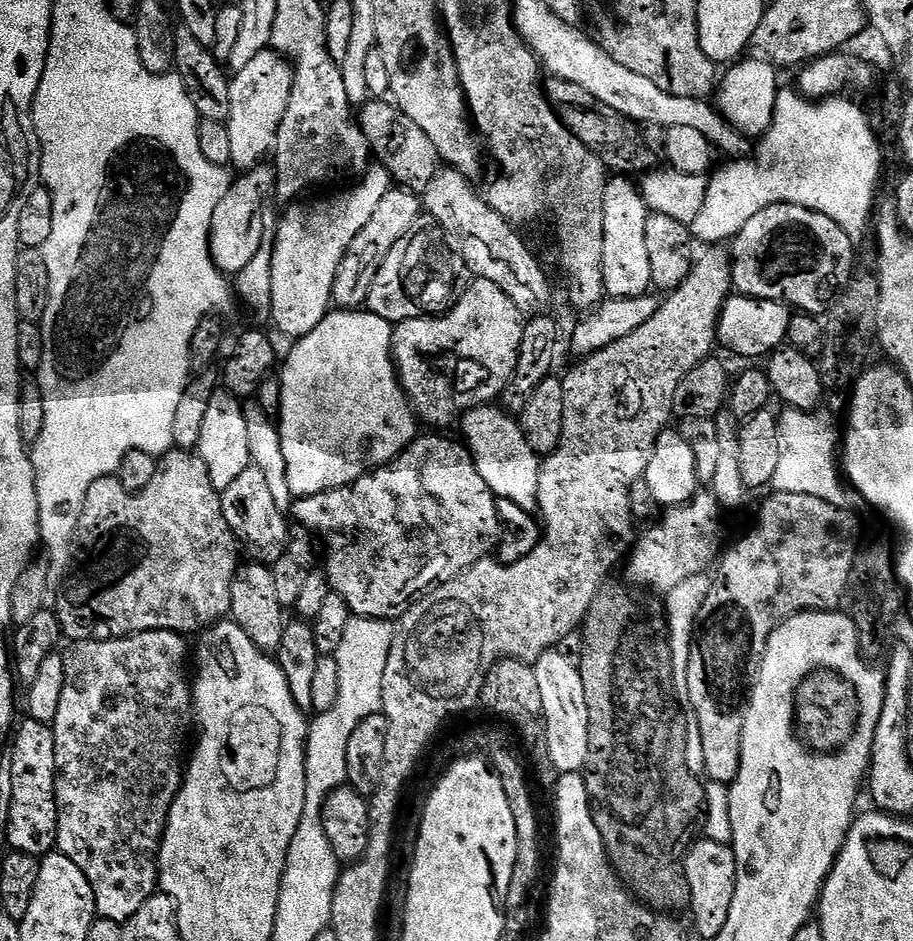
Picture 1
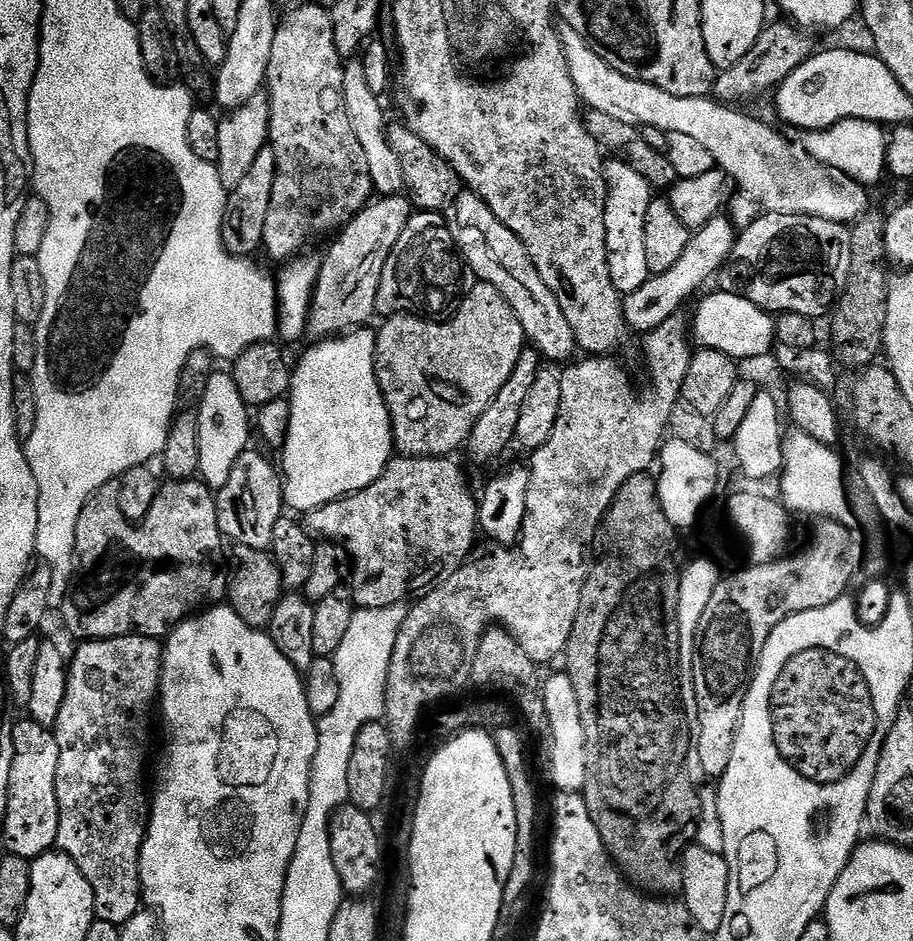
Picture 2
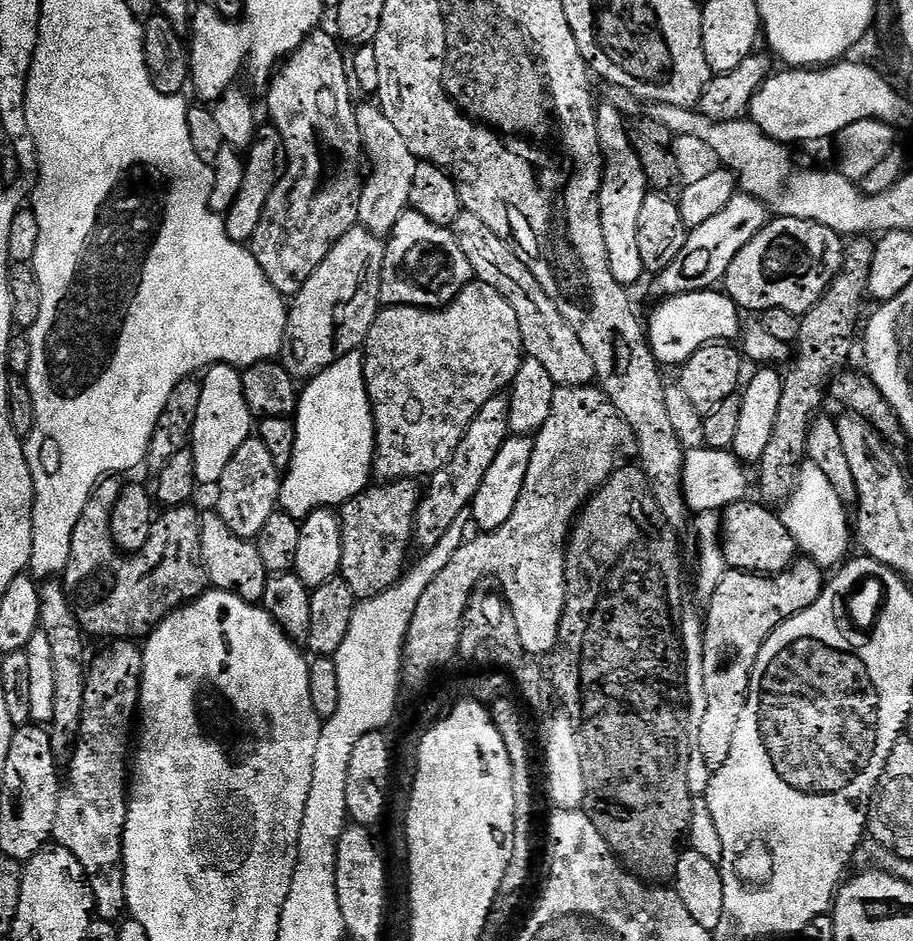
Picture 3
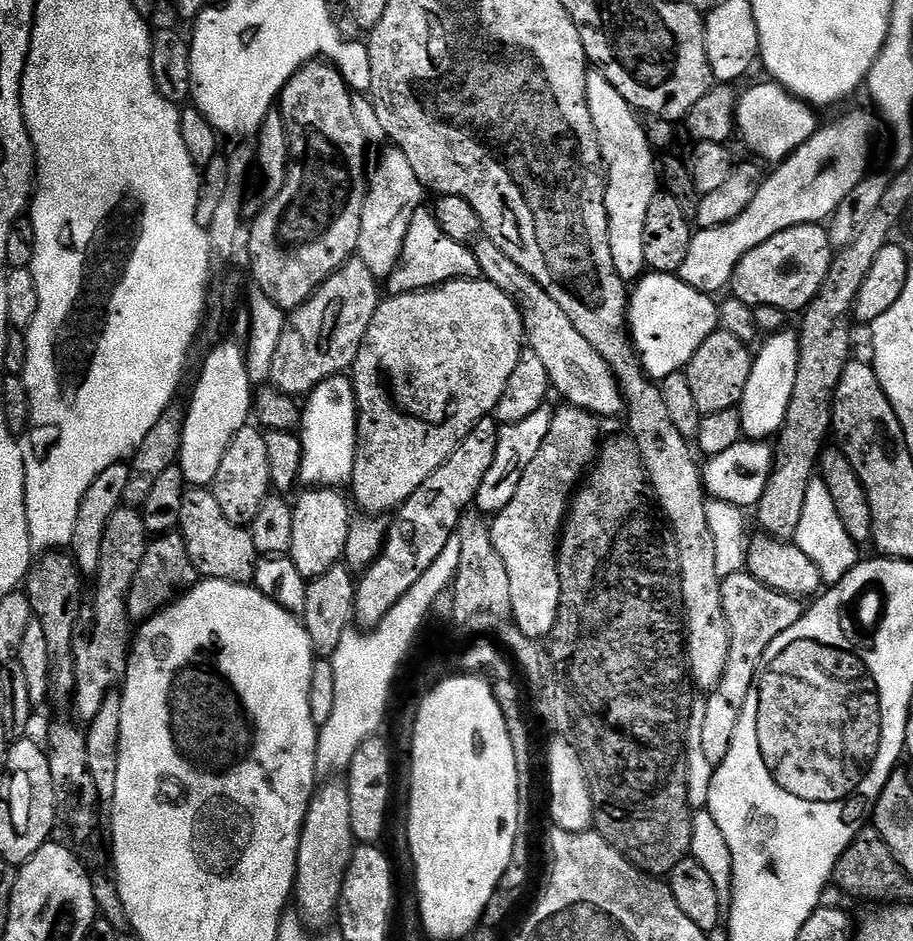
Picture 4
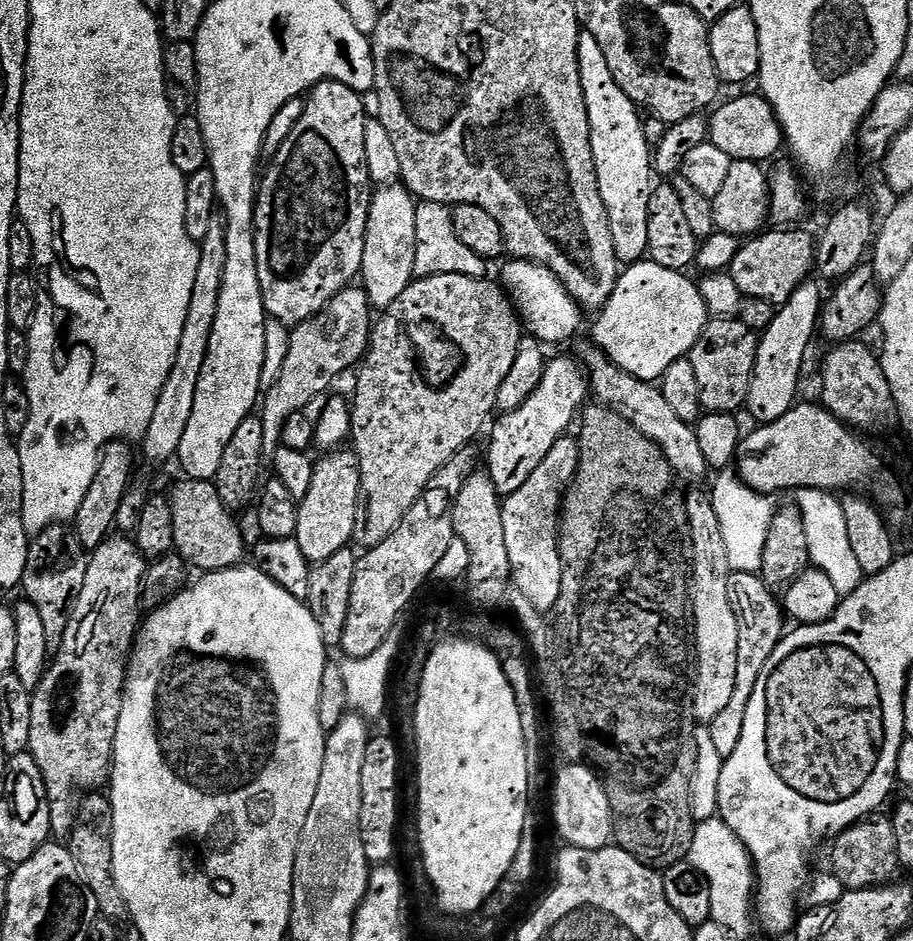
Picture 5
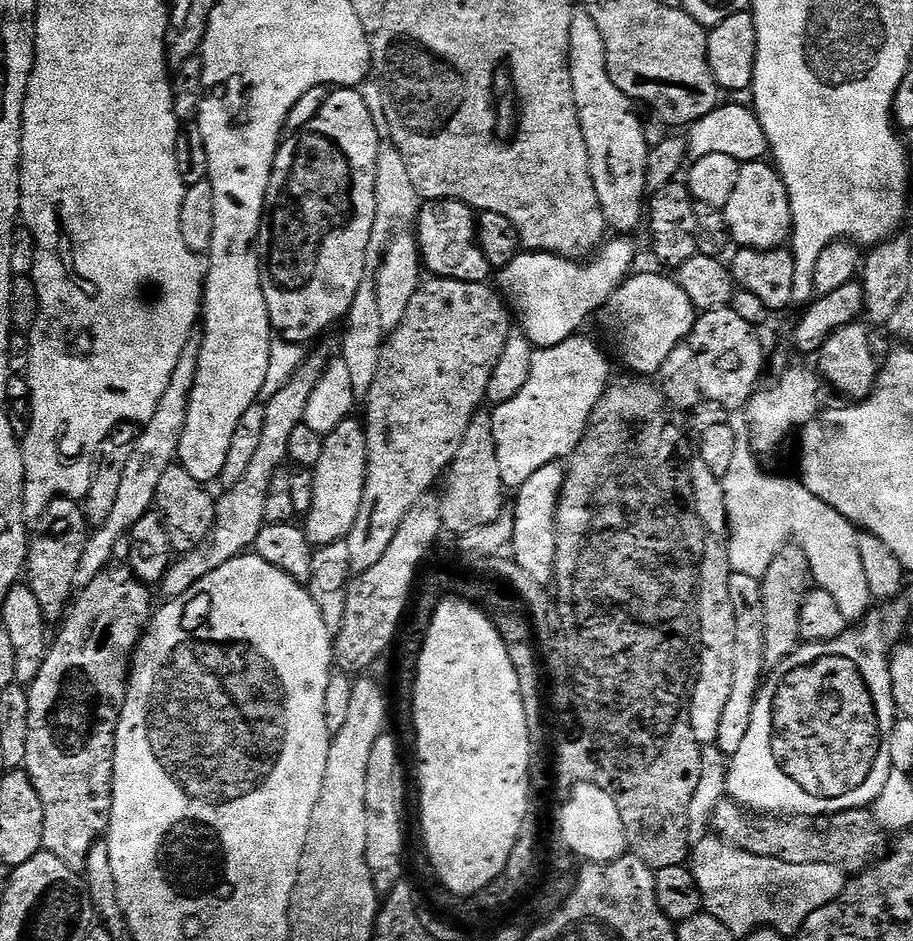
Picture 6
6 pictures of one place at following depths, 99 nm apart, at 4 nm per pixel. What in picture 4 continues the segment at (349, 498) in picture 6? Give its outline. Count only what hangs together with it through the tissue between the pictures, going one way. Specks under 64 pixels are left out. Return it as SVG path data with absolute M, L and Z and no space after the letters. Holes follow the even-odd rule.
M315 486L309 487L307 490L304 490L304 493L301 494L297 500L294 500L292 504L292 513L294 514L294 538L290 541L290 550L287 555L292 557L292 561L294 562L294 566L298 566L298 574L302 574L305 580L310 581L314 578L318 578L318 574L326 574L326 570L330 570L330 566L334 566L335 564L341 563L344 560L344 551L346 550L346 538L348 537L348 531L350 530L350 526L352 525L354 516L353 513L348 513L348 504L350 508L350 500L347 495L343 496L343 491L337 490L335 488L318 488Z

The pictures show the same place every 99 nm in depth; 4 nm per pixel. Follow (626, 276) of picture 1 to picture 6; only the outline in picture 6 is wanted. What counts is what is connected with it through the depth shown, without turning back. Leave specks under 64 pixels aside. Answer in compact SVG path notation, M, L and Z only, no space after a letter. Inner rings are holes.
M582 10L573 11L570 22L570 82L574 86L574 102L578 110L578 118L582 126L582 134L586 138L586 150L590 158L590 170L594 190L598 190L598 202L602 206L605 225L616 234L632 234L636 227L641 227L646 216L646 158L648 146L643 137L640 116L632 113L633 101L629 100L614 82L606 66L606 42L602 42L602 33L598 30L594 18Z

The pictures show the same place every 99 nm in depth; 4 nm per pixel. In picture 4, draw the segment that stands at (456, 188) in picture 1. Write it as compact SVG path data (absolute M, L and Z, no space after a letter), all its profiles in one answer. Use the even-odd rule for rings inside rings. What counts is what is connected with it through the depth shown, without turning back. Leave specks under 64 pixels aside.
M480 238L475 241L474 251L478 258L480 267L480 276L489 280L498 290L505 292L508 297L520 308L520 315L524 318L524 335L526 337L527 347L542 361L542 366L546 366L548 383L561 396L561 401L567 402L571 407L581 408L592 413L597 418L604 416L616 416L625 411L626 401L624 393L620 390L620 382L616 378L615 372L578 334L574 327L574 322L566 318L566 310L542 290L542 286L536 280L531 280L524 271L513 262L509 256L502 254L498 246L487 238Z

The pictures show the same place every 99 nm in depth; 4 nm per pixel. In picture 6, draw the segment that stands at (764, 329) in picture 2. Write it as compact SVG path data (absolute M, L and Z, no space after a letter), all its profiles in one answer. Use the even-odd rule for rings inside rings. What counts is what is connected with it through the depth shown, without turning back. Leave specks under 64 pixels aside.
M638 272L629 275L624 283L616 287L603 309L602 317L605 330L616 339L621 362L632 371L629 373L640 378L652 378L670 356L670 350L685 343L691 336L698 310L671 275Z

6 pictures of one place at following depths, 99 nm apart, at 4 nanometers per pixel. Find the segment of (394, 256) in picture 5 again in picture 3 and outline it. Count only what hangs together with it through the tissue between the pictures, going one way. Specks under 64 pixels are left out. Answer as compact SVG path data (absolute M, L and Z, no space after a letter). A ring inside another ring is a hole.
M361 103L356 109L356 121L360 131L363 155L372 163L372 173L367 173L364 189L360 195L359 223L375 236L387 237L400 215L409 207L410 186L414 182L416 156L406 146L406 138L386 118L384 111L375 103Z

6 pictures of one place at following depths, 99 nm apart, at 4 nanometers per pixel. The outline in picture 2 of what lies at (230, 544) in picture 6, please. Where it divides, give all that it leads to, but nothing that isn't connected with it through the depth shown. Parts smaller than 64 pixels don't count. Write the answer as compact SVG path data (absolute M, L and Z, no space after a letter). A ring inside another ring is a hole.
M407 195L385 196L373 199L349 224L345 224L340 229L338 235L331 241L333 244L329 246L328 253L320 260L320 273L316 289L312 292L312 309L308 315L306 332L309 337L311 335L316 336L312 338L343 336L346 332L365 327L369 323L368 319L377 315L376 299L378 286L382 282L385 259L394 250L402 230L407 226L412 215L414 209Z

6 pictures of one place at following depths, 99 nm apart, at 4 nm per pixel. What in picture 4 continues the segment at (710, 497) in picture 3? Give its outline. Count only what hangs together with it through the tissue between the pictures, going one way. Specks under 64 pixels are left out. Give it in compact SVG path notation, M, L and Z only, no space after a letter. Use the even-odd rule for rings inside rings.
M795 331L775 332L764 341L764 346L758 348L753 357L749 381L738 406L746 438L730 446L730 450L711 457L702 468L707 495L713 500L730 502L741 510L755 509L762 498L762 490L766 490L774 469L774 448L760 440L775 437L783 428L798 372L800 337Z

